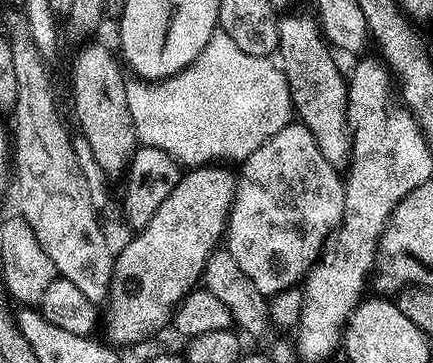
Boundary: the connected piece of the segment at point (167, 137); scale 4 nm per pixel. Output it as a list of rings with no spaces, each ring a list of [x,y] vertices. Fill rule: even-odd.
[[[214,32],[197,58],[184,69],[160,80],[139,81],[143,82],[130,81],[127,85],[138,143],[166,150],[183,164],[213,164],[221,160],[217,158],[240,164],[295,118],[291,92],[280,65],[272,57],[260,58],[243,52],[243,48],[223,32]]]

